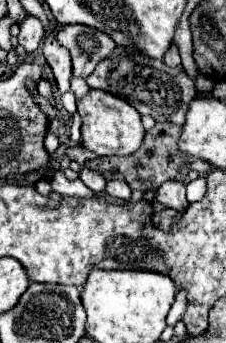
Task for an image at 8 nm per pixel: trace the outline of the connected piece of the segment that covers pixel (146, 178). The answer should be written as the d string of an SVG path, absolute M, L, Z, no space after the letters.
M157 123L151 131L147 131L145 141L143 141L141 149L135 155L121 157L121 159L101 159L101 157L95 157L95 159L85 161L85 167L93 169L93 171L99 171L107 181L123 177L129 183L131 189L141 189L141 191L157 189L165 181L185 181L187 173L191 169L193 157L189 157L183 151L179 151L179 147L177 147L179 135L181 135L181 127L179 125Z

